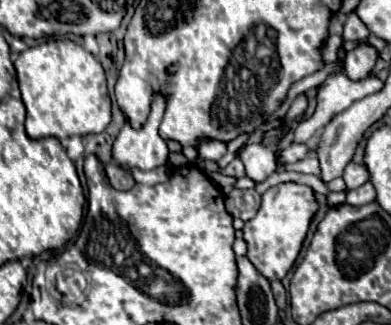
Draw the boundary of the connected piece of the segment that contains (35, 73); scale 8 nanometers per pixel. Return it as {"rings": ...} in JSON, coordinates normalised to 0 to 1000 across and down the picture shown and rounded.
{"rings":[[[179,120],[118,126],[56,157],[41,188],[46,262],[66,323],[66,409],[82,428],[261,409],[286,372],[271,231],[251,182]]]}

